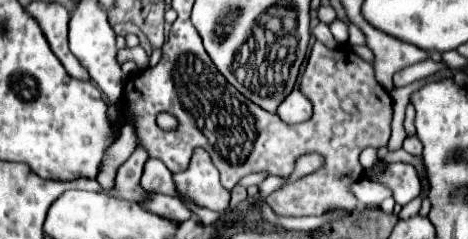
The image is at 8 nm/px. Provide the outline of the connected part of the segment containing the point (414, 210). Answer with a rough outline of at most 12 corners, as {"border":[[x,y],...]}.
{"border":[[422,196],[400,210],[398,220],[408,220],[420,210]]}

